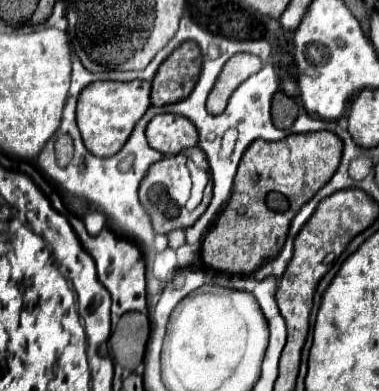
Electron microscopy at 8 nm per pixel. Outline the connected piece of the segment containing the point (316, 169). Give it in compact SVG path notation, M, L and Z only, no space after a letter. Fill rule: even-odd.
M306 132L306 134L290 134L284 140L278 142L266 142L266 140L256 140L250 144L246 150L236 178L234 178L234 188L232 188L232 198L218 218L216 226L204 236L202 240L202 260L208 268L220 270L220 272L232 272L232 274L250 274L258 270L262 264L270 262L276 258L280 248L286 242L290 222L298 214L298 210L332 178L336 172L340 158L342 158L342 140L334 132ZM268 192L282 192L290 200L290 208L286 212L274 212L266 206L266 194Z

